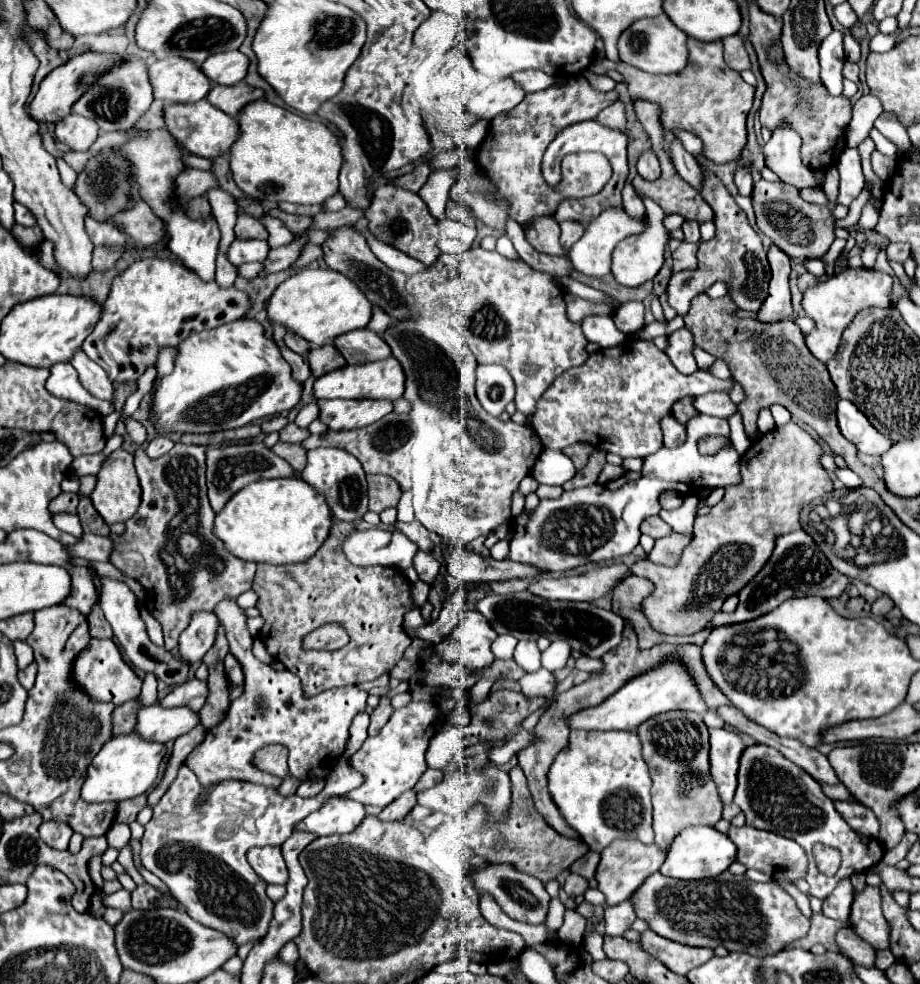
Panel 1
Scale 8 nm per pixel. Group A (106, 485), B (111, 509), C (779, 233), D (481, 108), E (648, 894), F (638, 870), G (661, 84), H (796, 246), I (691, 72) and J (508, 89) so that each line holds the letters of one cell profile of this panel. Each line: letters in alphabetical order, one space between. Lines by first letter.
A B
C H
D J
E
F
G I

